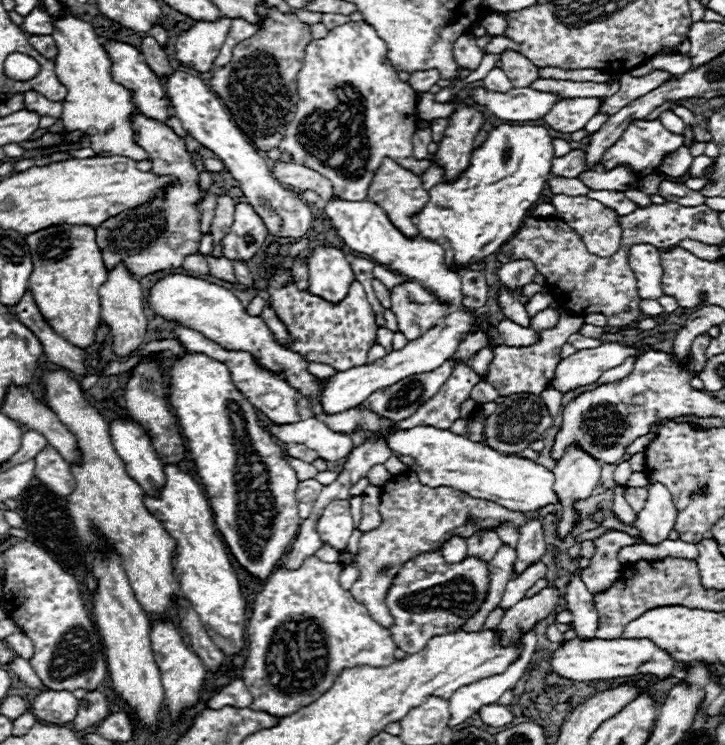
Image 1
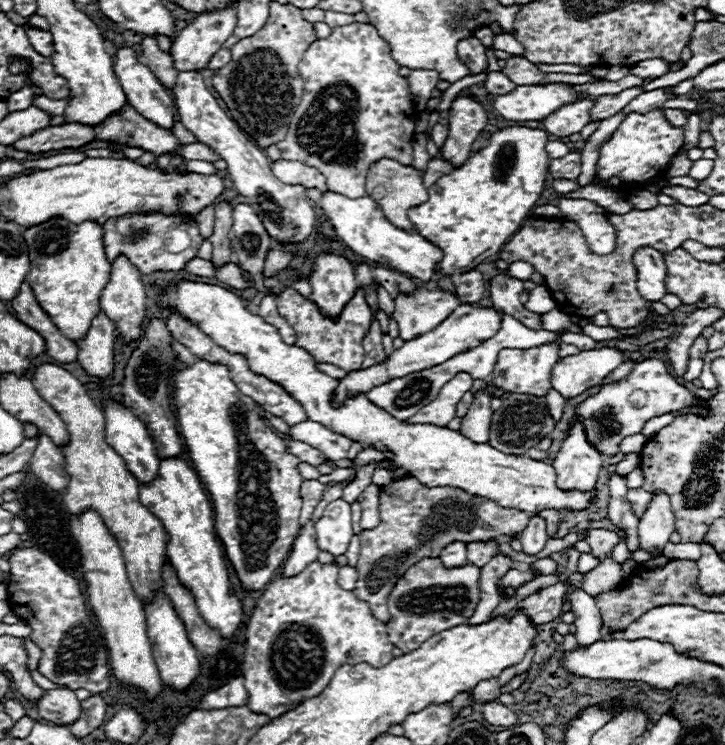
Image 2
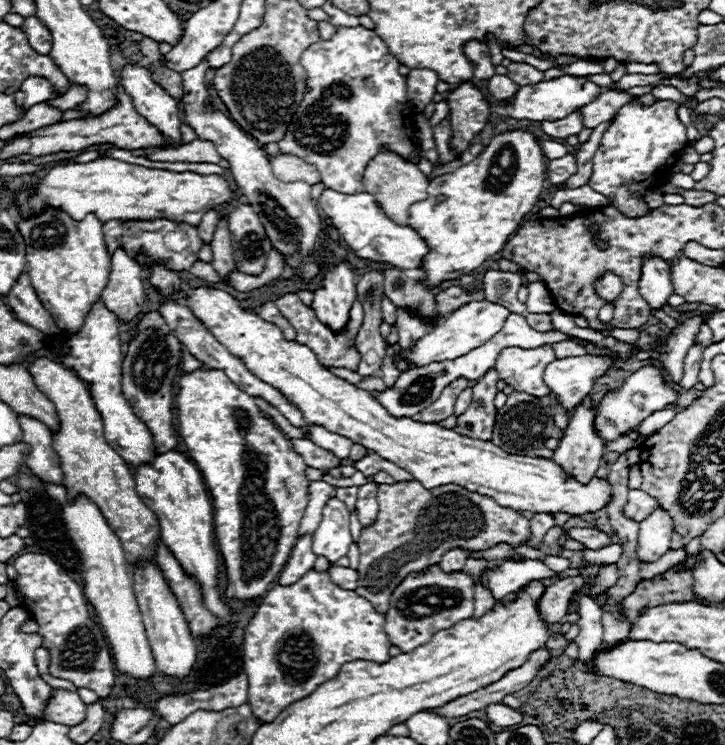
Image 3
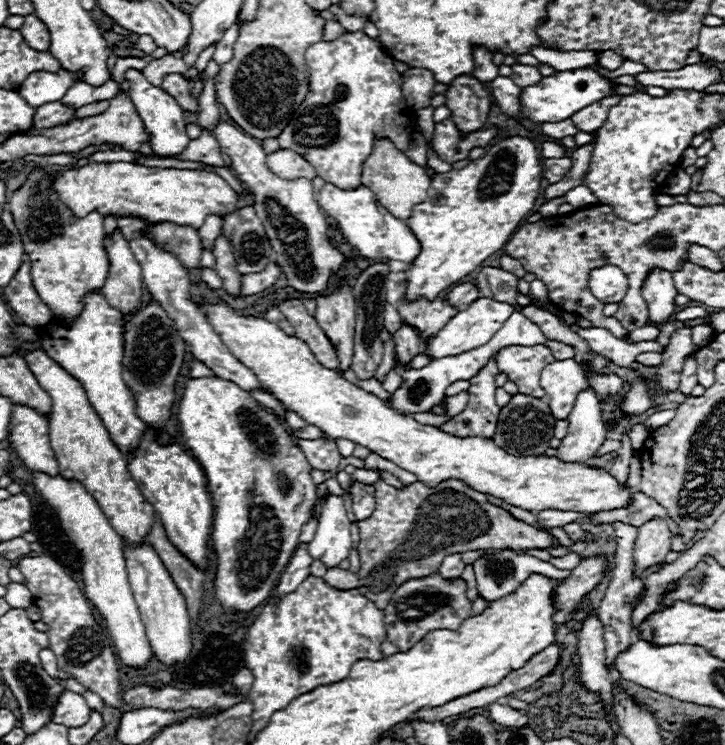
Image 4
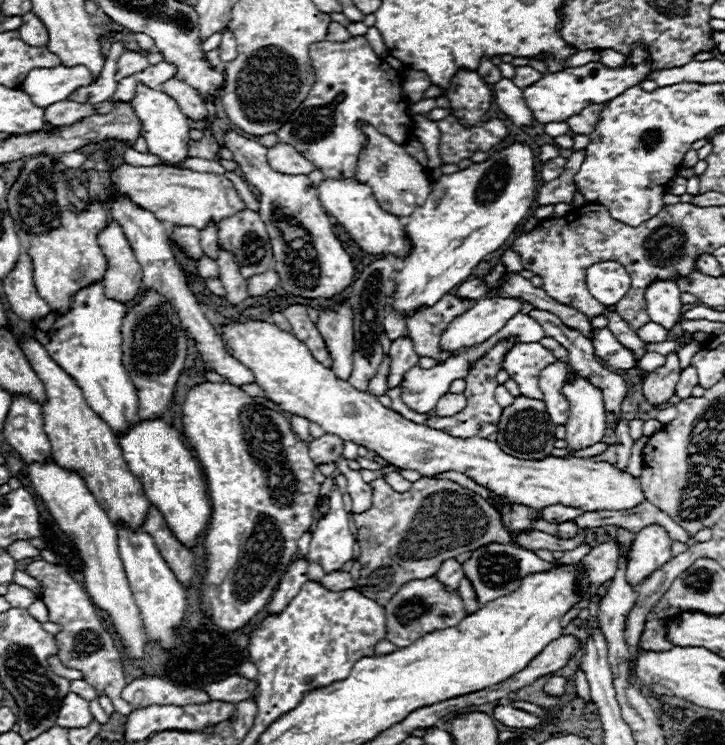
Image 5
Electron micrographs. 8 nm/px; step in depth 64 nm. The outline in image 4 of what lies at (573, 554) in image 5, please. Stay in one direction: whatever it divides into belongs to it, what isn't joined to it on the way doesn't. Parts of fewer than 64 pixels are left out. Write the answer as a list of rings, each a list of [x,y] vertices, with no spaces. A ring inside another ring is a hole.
[[[566,554],[566,556],[562,556],[562,558],[550,558],[548,560],[552,566],[556,566],[556,568],[560,568],[560,570],[572,570],[572,568],[576,568],[576,564],[580,564],[580,556],[576,556],[576,554]]]

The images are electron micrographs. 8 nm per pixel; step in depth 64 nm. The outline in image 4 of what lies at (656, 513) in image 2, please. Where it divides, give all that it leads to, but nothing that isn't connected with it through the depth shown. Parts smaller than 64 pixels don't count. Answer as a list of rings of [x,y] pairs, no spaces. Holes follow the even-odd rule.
[[[654,518],[644,522],[638,528],[638,538],[634,546],[634,572],[640,576],[646,568],[660,564],[664,556],[670,552],[672,532],[662,518]]]

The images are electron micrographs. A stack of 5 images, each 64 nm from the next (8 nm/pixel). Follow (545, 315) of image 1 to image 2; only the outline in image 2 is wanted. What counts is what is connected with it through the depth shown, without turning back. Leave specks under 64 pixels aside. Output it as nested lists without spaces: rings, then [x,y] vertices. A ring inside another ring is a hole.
[[[554,308],[546,314],[542,314],[542,328],[550,330],[550,332],[560,332],[560,330],[570,330],[570,332],[582,332],[582,328],[578,324],[574,324],[570,320],[568,314],[564,314],[560,308]]]

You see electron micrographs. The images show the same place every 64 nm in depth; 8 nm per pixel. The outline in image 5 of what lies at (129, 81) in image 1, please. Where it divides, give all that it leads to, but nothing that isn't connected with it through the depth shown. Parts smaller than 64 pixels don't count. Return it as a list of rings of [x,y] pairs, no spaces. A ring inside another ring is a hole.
[[[144,84],[136,86],[136,96],[130,100],[136,116],[142,122],[142,136],[148,142],[148,152],[158,156],[160,160],[168,160],[172,164],[188,158],[188,118],[180,112],[176,100],[172,102],[172,96],[164,94],[164,92],[156,92],[154,88],[148,88]]]

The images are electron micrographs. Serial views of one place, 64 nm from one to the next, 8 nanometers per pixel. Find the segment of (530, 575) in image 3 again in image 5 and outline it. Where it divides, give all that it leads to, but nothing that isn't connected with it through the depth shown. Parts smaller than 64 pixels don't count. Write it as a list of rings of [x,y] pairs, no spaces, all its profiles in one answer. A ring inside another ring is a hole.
[[[490,544],[490,546],[478,548],[472,552],[472,558],[464,562],[464,574],[470,578],[480,604],[496,600],[500,596],[508,596],[520,586],[524,576],[532,572],[548,572],[550,568],[554,568],[554,564],[544,562],[532,550],[524,550],[514,544]]]

